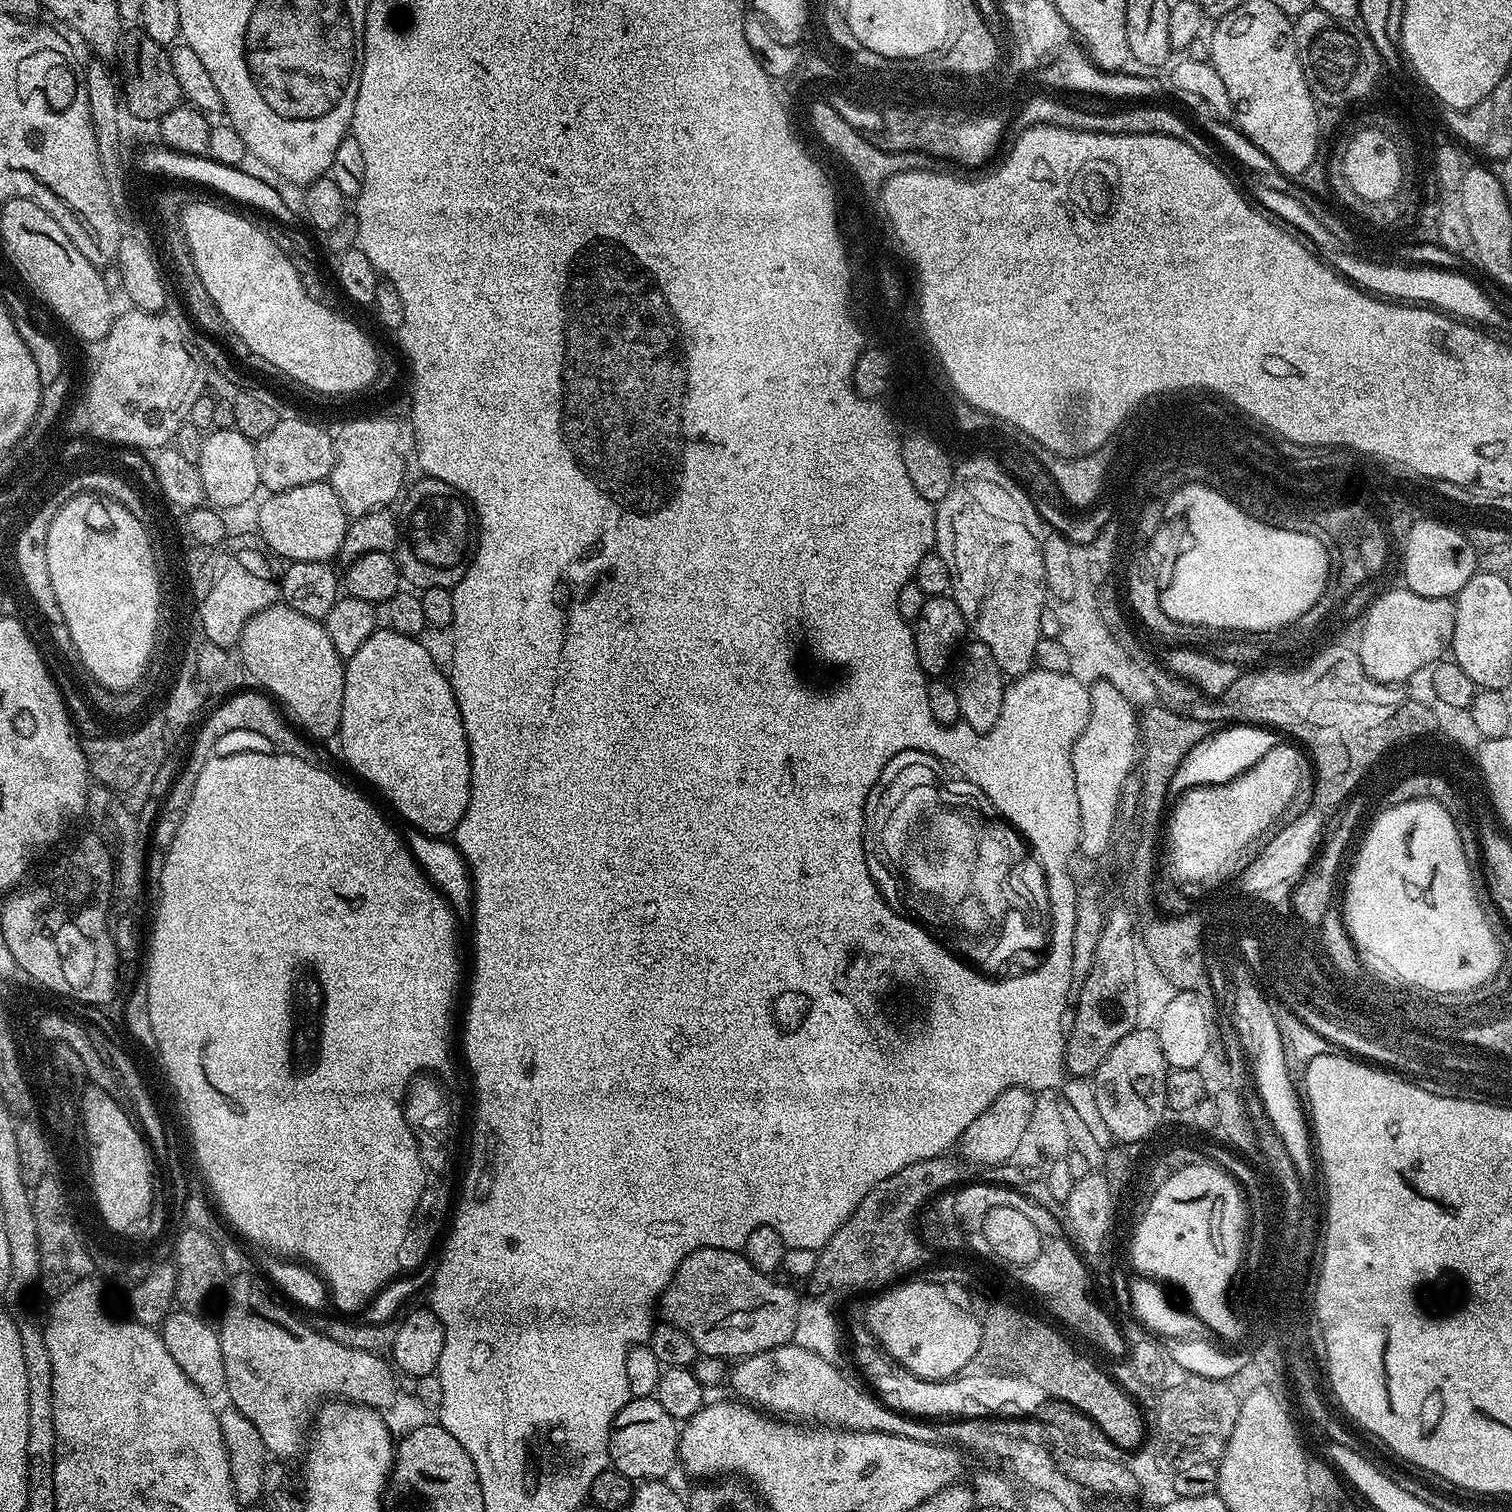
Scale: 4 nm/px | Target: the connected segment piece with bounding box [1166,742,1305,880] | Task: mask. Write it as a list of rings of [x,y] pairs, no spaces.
[[[1287,743],[1275,744],[1233,780],[1191,788],[1175,801],[1176,809],[1171,809],[1166,829],[1172,834],[1173,864],[1184,876],[1200,880],[1200,876],[1212,876],[1216,868],[1224,868],[1232,856],[1241,859],[1249,851],[1248,843],[1281,819],[1280,808],[1288,804],[1288,796],[1292,796],[1292,788],[1300,780],[1300,758],[1305,754],[1302,751],[1296,756],[1301,749],[1295,743]]]

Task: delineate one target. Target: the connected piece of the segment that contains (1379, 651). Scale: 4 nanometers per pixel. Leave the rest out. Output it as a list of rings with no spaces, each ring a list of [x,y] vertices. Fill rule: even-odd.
[[[1406,589],[1381,591],[1362,616],[1364,625],[1360,628],[1358,655],[1365,675],[1371,681],[1391,686],[1403,685],[1403,680],[1408,680],[1411,676],[1419,677],[1425,667],[1437,663],[1449,651],[1455,613],[1456,609],[1451,599],[1426,598]]]

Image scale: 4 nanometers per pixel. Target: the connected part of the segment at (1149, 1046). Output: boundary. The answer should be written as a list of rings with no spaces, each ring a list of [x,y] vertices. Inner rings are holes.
[[[1143,1028],[1134,1030],[1106,1054],[1090,1080],[1090,1100],[1098,1106],[1098,1114],[1102,1114],[1102,1122],[1106,1122],[1106,1130],[1110,1130],[1113,1141],[1142,1136],[1147,1127],[1155,1124],[1161,1105],[1165,1102],[1169,1071],[1155,1031]]]

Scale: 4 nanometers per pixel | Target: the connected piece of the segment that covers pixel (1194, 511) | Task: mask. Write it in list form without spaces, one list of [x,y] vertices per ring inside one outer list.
[[[1200,483],[1188,492],[1178,493],[1177,503],[1190,513],[1198,535],[1192,554],[1185,557],[1182,566],[1180,579],[1184,582],[1174,586],[1171,596],[1166,598],[1166,606],[1189,626],[1205,624],[1208,628],[1220,628],[1216,630],[1227,630],[1232,634],[1284,630],[1295,624],[1302,614],[1309,612],[1329,587],[1329,556],[1316,542],[1287,532],[1271,533],[1256,524],[1244,522],[1242,514],[1237,514],[1238,506],[1234,501],[1227,497],[1218,499],[1216,492]]]

